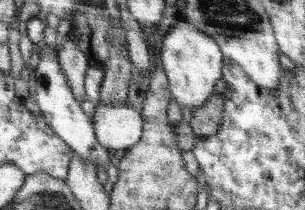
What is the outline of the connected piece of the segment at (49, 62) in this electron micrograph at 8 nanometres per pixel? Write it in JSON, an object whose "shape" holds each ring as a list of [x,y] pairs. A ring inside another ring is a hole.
{"shape":[[[34,16],[27,21],[27,36],[33,42],[33,46],[36,45],[40,48],[40,61],[33,72],[37,75],[38,80],[34,97],[41,110],[42,118],[46,120],[49,129],[56,132],[57,136],[60,136],[61,140],[64,140],[65,144],[68,144],[72,152],[75,152],[83,162],[95,162],[97,168],[103,168],[107,172],[109,182],[115,184],[118,179],[118,168],[109,159],[109,149],[97,142],[92,120],[83,112],[81,105],[73,96],[73,92],[67,84],[68,80],[61,72],[54,46],[46,46],[43,43],[43,31],[45,30],[47,30],[47,24],[40,18]]]}

